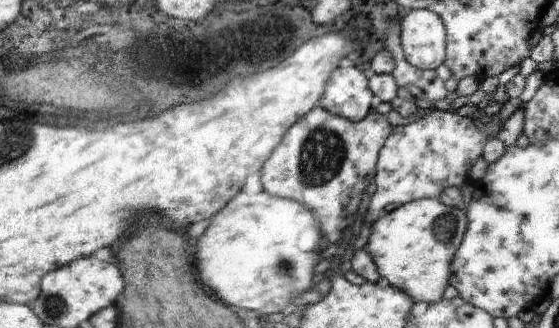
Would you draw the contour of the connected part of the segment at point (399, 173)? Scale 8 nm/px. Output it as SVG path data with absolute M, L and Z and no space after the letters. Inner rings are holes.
M397 97L391 103L391 109L401 117L417 117L413 123L403 127L395 127L393 135L387 139L385 147L381 149L379 169L377 169L377 193L371 199L371 207L367 213L367 221L377 221L381 211L395 203L405 207L407 203L421 201L421 199L437 199L445 187L455 185L457 189L463 183L471 183L469 167L477 157L481 157L481 147L485 145L487 137L495 137L501 129L499 113L489 119L489 123L475 127L469 115L461 113L445 113L445 111L429 111L421 113L417 99L401 99Z

